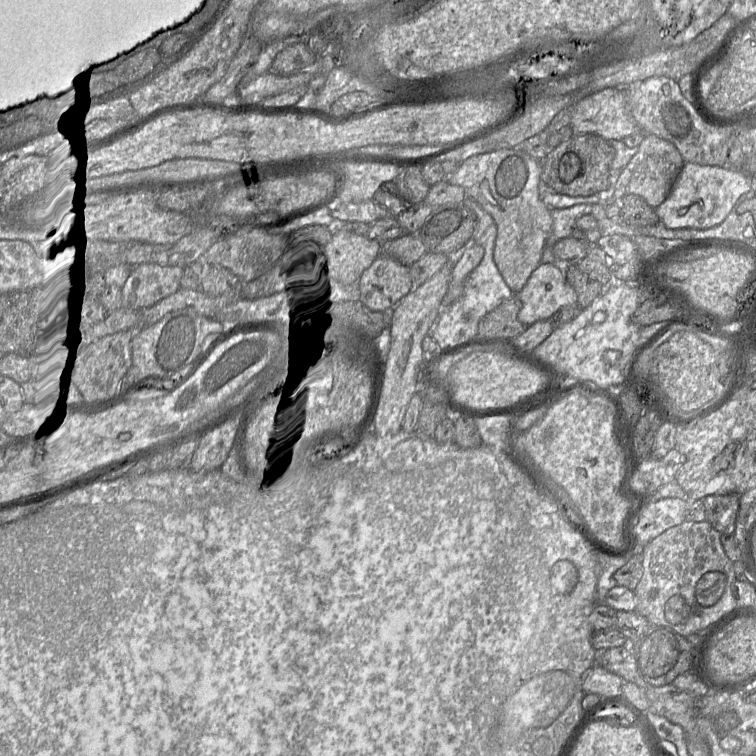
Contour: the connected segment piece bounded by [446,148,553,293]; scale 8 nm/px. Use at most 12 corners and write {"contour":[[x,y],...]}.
{"contour":[[520,148],[463,161],[446,180],[497,226],[493,258],[514,293],[552,233],[541,162]]}

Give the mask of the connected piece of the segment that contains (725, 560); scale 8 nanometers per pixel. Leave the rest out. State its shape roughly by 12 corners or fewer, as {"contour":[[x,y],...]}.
{"contour":[[706,520],[637,553],[636,612],[683,637],[737,604]]}

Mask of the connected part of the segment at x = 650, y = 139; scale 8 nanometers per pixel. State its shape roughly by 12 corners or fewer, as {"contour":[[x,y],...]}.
{"contour":[[645,134],[604,204],[626,194],[657,208],[684,165],[671,142]]}

